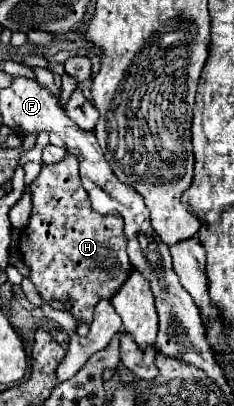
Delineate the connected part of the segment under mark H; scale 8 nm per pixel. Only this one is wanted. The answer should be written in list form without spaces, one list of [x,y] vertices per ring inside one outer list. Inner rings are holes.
[[[66,156],[58,164],[44,164],[40,176],[30,184],[32,188],[32,214],[30,224],[20,232],[20,252],[26,268],[30,270],[30,280],[34,282],[36,290],[40,292],[42,300],[66,300],[66,294],[70,296],[70,304],[66,304],[66,310],[70,310],[78,320],[92,322],[92,312],[98,300],[112,298],[120,286],[128,280],[132,272],[132,264],[126,254],[126,236],[124,236],[124,220],[116,214],[100,216],[92,210],[88,192],[84,192],[84,186],[80,184],[78,174],[78,160],[74,156]]]

